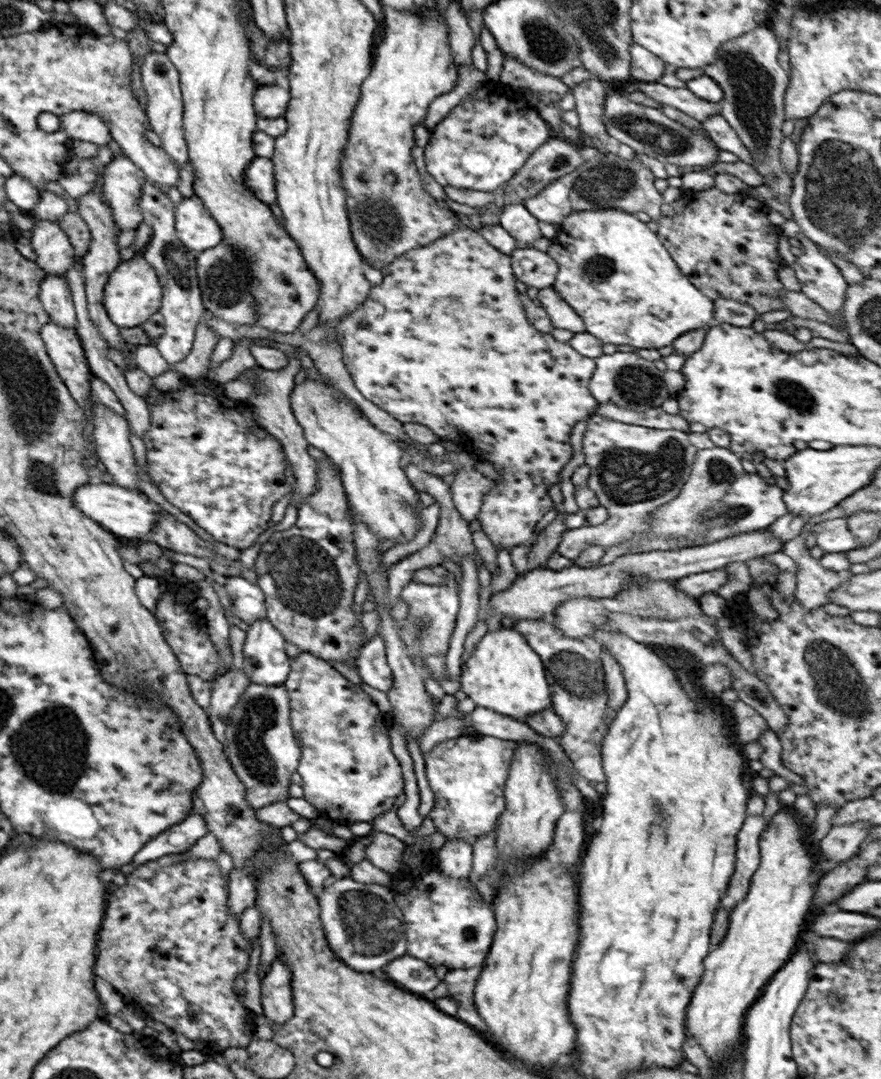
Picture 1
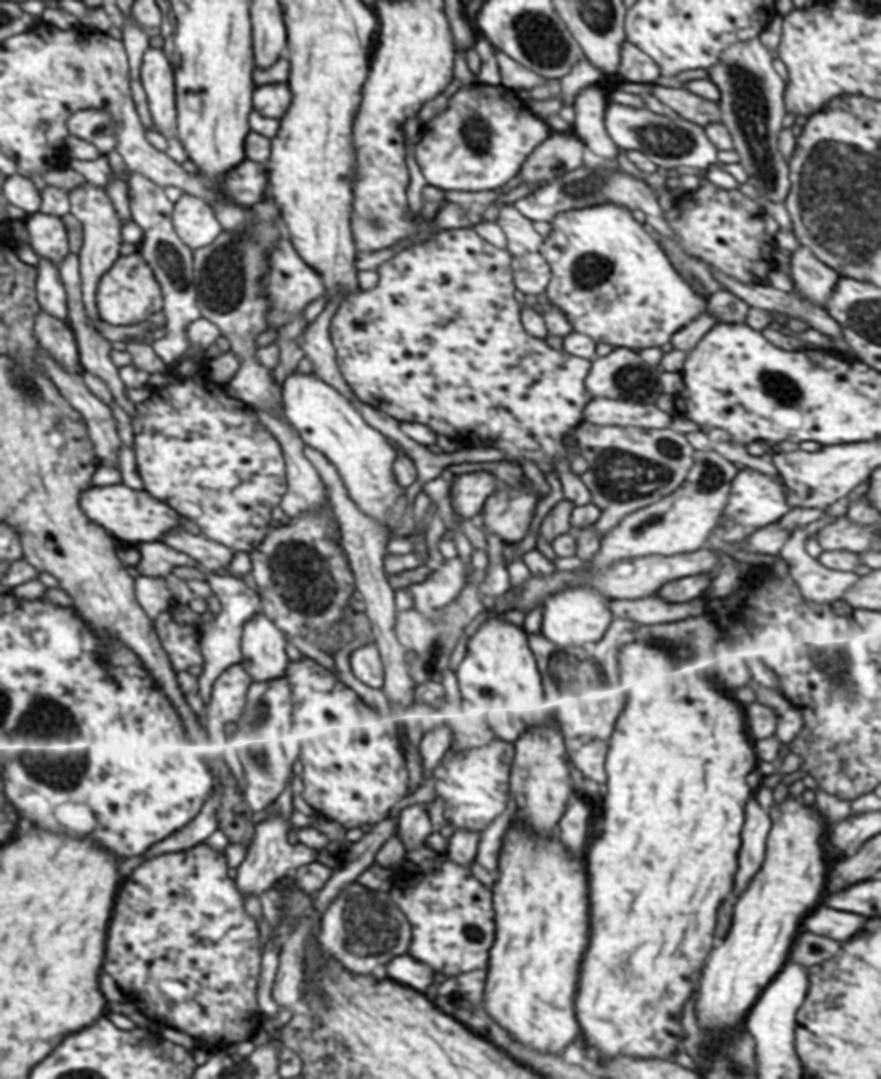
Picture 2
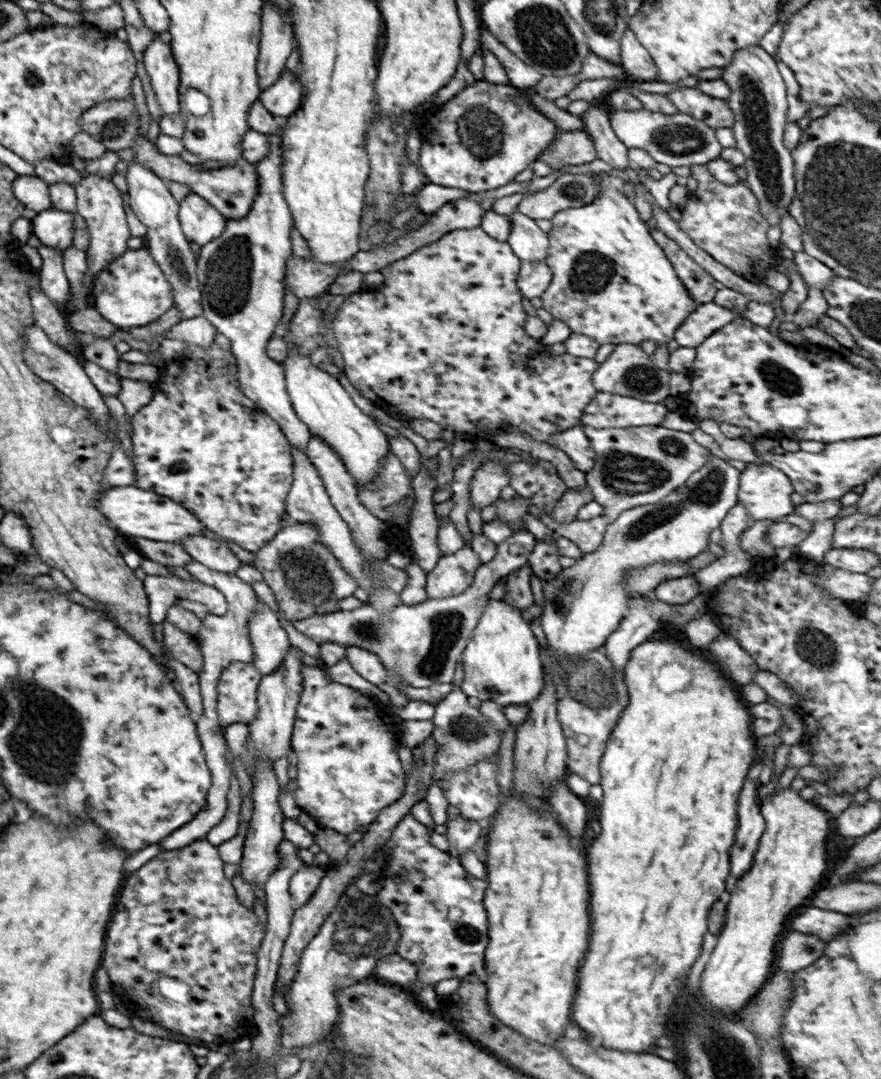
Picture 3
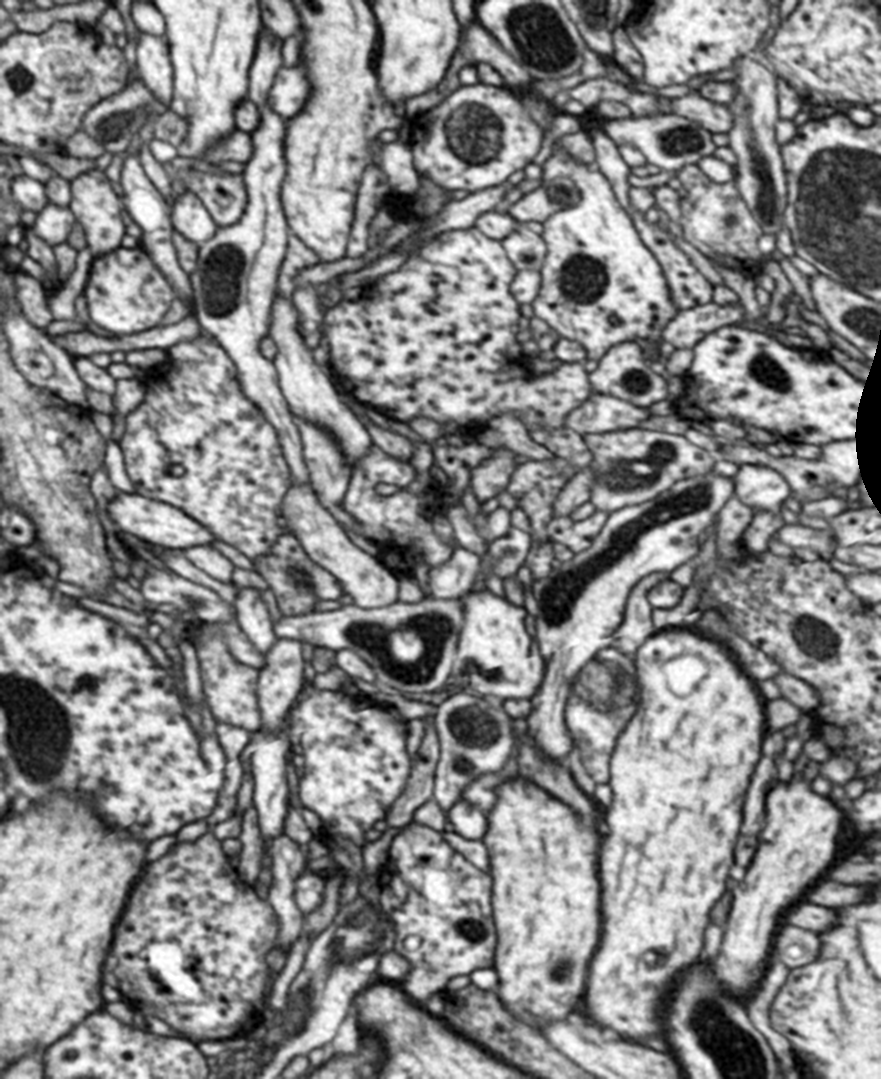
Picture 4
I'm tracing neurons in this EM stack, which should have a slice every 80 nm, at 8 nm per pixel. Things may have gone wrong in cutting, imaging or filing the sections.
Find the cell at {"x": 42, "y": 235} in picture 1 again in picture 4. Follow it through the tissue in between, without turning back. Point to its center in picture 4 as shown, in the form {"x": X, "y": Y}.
{"x": 53, "y": 224}

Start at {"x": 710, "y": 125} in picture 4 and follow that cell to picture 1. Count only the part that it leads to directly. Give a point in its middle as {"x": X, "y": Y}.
{"x": 682, "y": 99}

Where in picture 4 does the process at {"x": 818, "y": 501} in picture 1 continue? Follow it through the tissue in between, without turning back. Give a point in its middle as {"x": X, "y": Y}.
{"x": 841, "y": 466}

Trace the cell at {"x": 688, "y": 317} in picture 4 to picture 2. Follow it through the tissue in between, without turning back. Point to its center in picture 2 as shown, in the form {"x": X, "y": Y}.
{"x": 685, "y": 340}

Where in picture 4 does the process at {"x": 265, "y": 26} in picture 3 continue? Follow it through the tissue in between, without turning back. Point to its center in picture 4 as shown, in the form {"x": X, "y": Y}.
{"x": 236, "y": 278}

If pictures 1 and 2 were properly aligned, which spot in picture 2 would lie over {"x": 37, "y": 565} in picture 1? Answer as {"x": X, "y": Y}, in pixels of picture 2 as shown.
{"x": 32, "y": 566}

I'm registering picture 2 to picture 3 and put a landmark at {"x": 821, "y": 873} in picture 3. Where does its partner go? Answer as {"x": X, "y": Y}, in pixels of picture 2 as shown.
{"x": 826, "y": 872}

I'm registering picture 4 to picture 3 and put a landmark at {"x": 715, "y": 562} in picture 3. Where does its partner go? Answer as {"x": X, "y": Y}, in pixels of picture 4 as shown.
{"x": 708, "y": 565}

